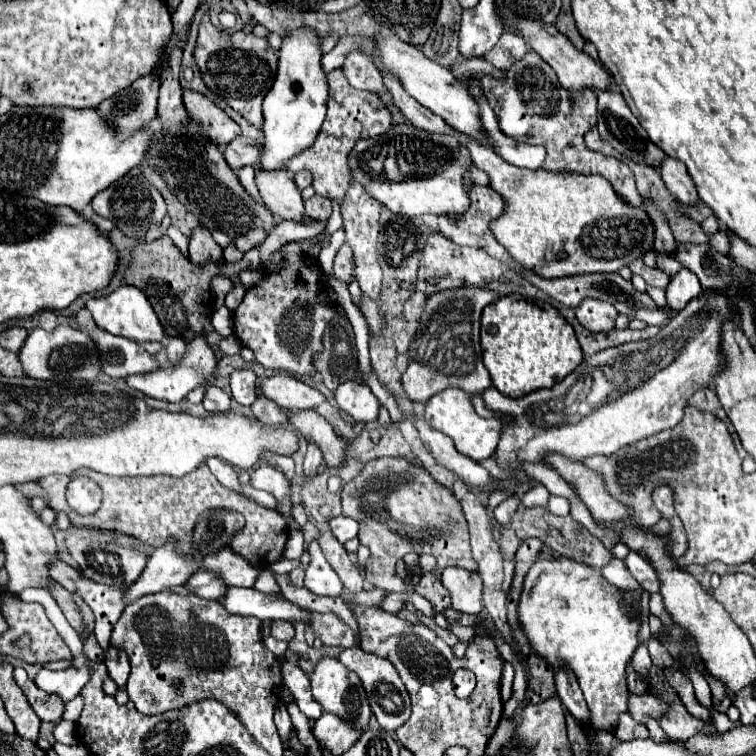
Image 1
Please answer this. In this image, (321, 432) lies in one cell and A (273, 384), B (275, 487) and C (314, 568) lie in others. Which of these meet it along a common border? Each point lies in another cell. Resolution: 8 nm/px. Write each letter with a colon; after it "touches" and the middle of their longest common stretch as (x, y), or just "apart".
A: touches (303, 409)
B: apart
C: apart

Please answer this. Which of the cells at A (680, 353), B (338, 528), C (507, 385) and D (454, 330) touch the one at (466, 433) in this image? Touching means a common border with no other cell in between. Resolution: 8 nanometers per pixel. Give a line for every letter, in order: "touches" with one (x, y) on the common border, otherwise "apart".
A: touches (499, 439)
B: apart
C: apart
D: touches (449, 387)

